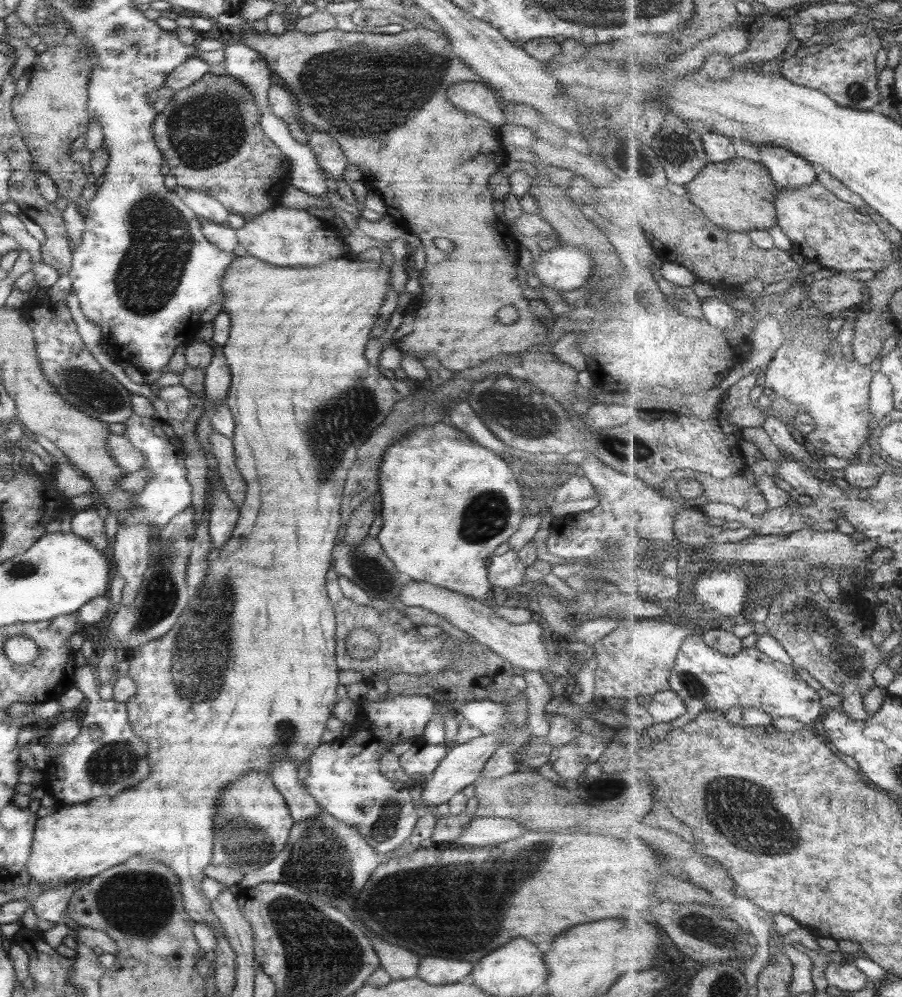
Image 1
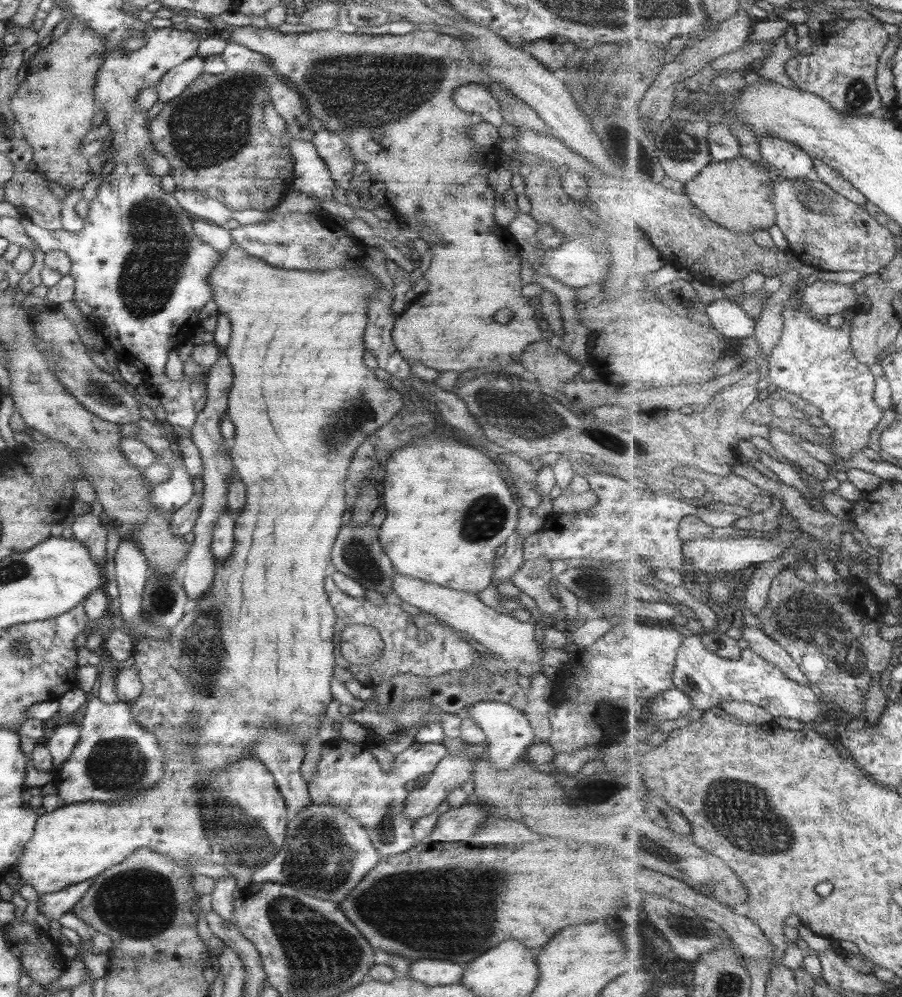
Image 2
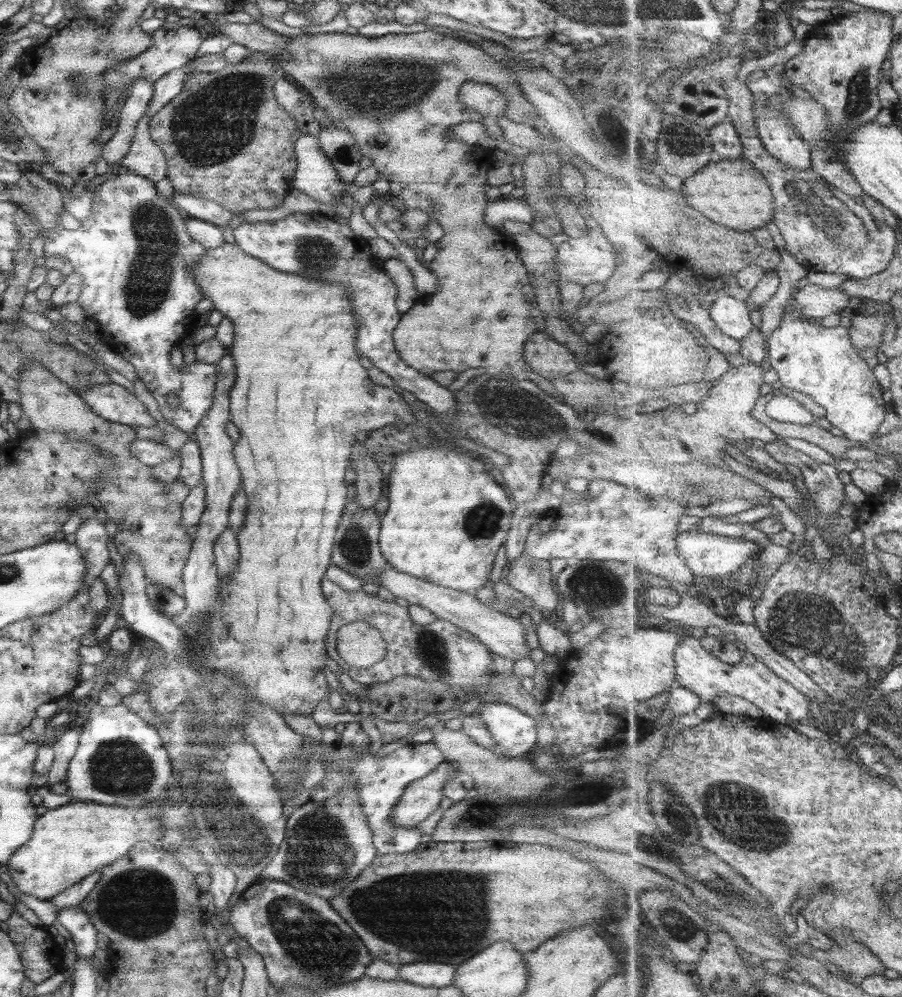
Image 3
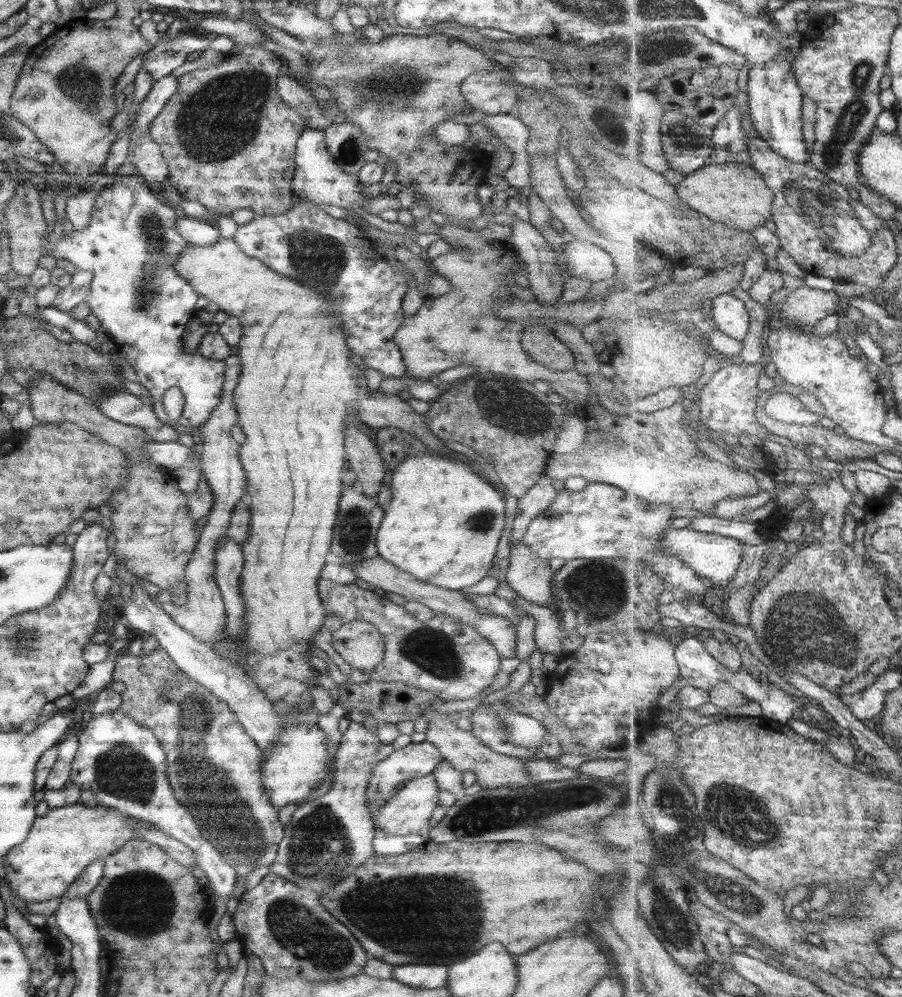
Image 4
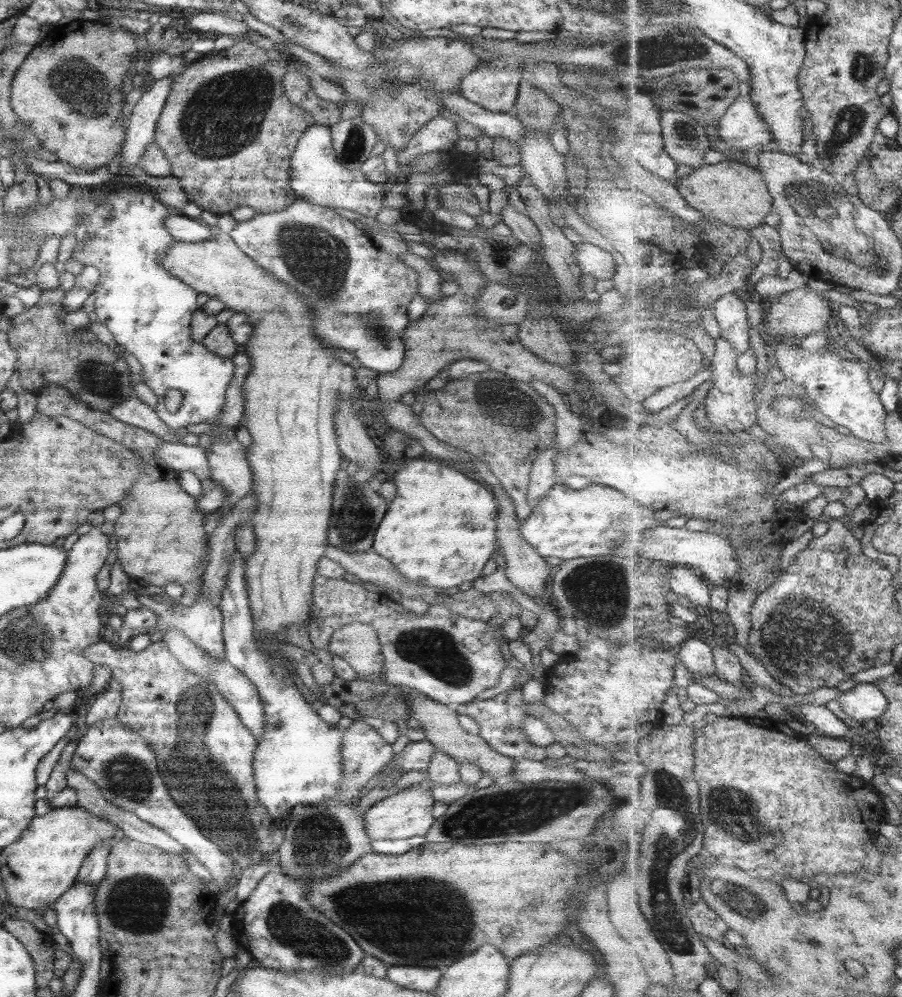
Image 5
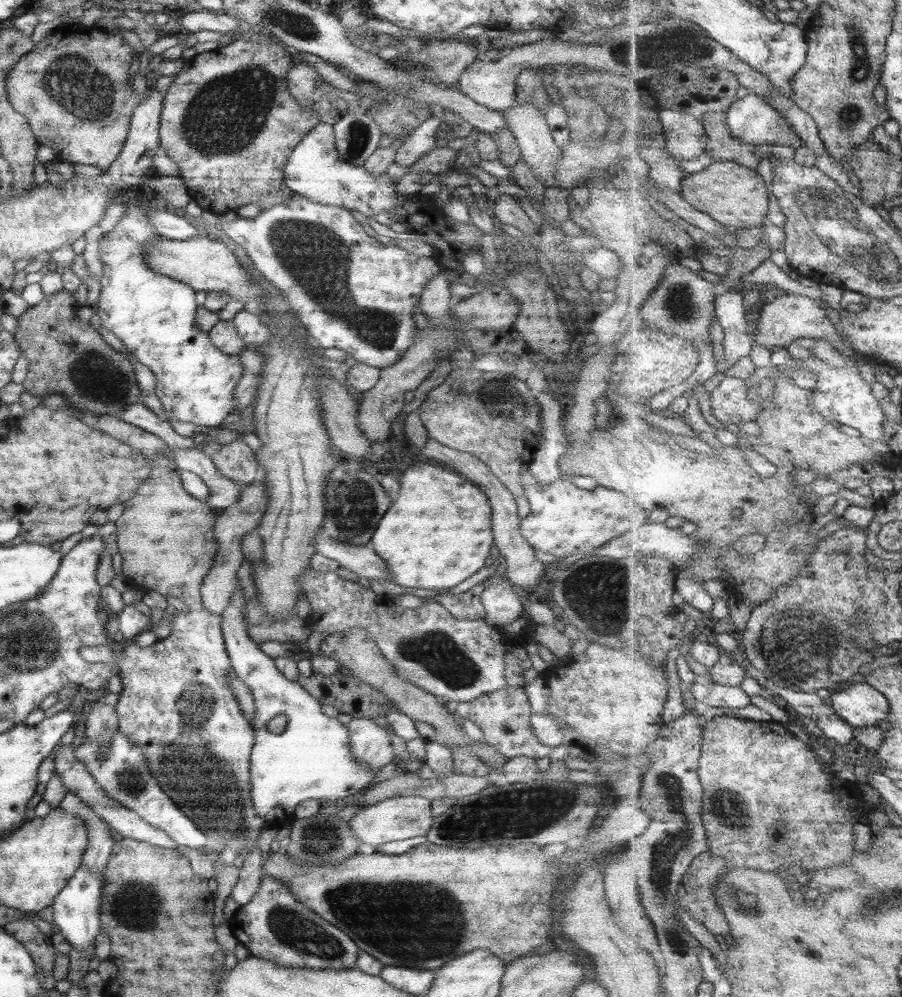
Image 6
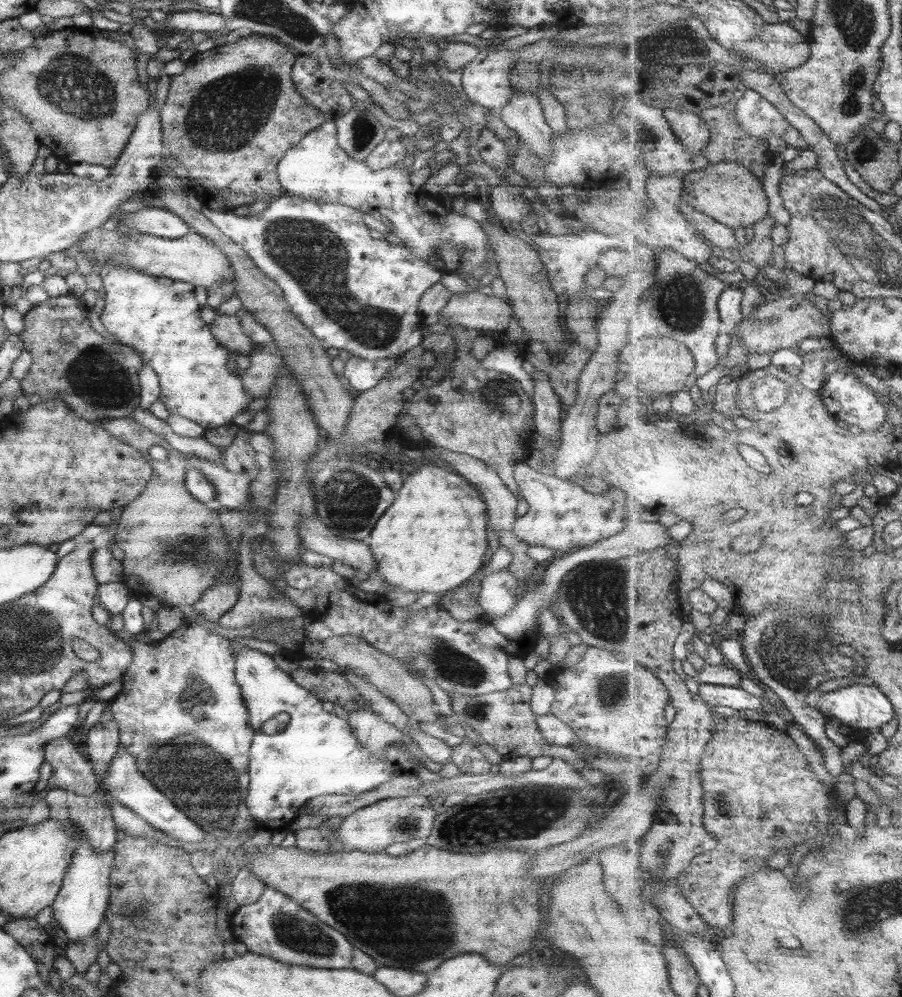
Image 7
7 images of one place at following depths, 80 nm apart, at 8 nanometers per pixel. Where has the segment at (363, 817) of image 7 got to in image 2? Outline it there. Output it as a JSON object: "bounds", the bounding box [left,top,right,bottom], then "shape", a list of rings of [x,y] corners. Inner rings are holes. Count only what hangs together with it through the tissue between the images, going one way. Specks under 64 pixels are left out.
{"bounds":[404,744,486,822],"shape":[[[486,744],[469,745],[446,755],[433,767],[423,786],[410,790],[404,802],[404,815],[412,822],[425,816],[447,798],[450,790],[472,780],[474,760],[486,753]]]}

